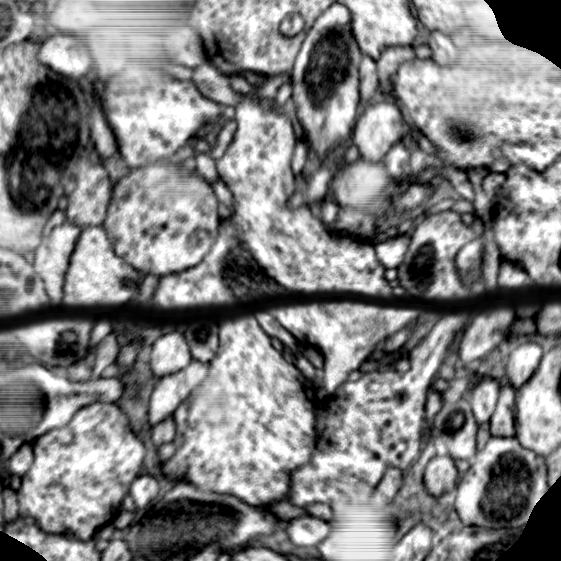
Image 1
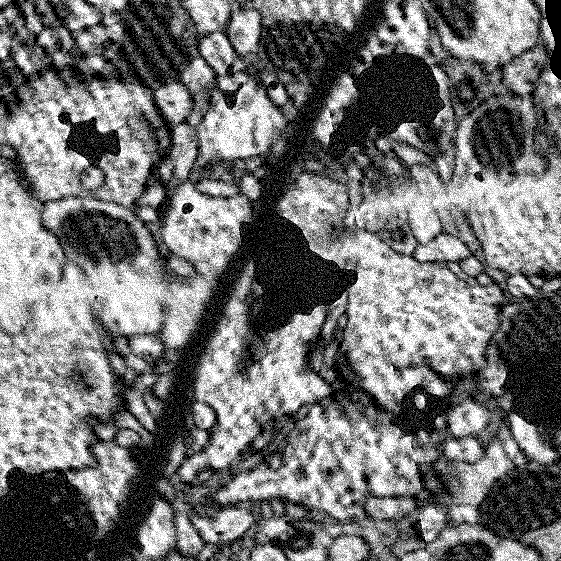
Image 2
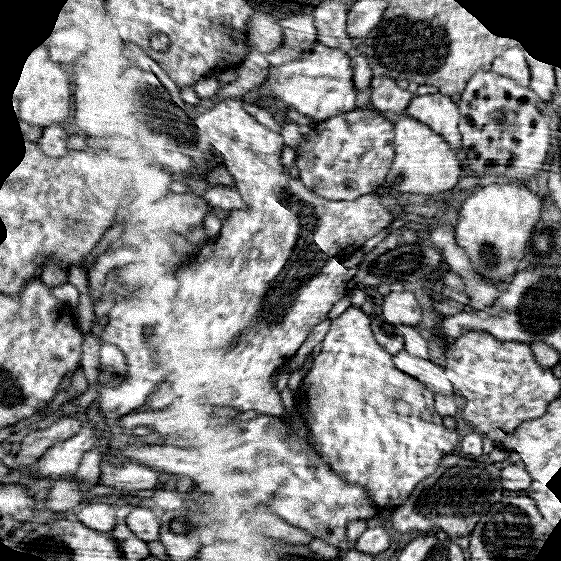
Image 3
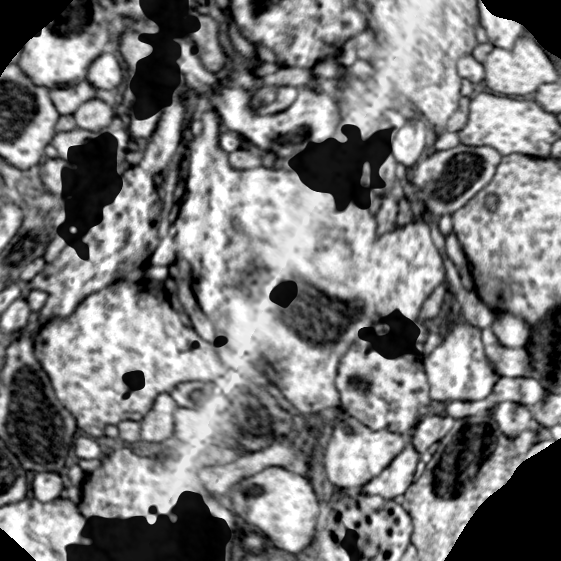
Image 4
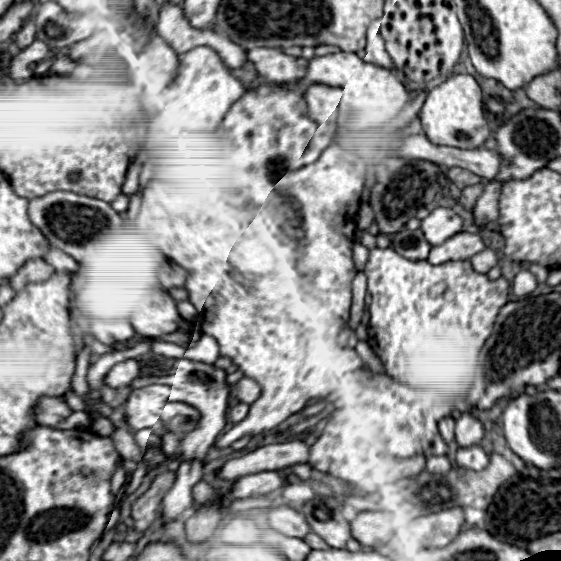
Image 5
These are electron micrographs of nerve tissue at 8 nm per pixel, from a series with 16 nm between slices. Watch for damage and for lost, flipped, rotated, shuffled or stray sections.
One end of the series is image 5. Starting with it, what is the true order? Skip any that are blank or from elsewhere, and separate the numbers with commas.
5, 4, 3, 2, 1

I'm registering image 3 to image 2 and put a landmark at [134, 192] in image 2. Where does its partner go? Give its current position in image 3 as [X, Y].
[188, 75]

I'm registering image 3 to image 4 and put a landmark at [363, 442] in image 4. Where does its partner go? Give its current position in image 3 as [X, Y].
[410, 161]

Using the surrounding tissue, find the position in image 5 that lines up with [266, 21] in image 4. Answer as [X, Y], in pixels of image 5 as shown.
[92, 502]

